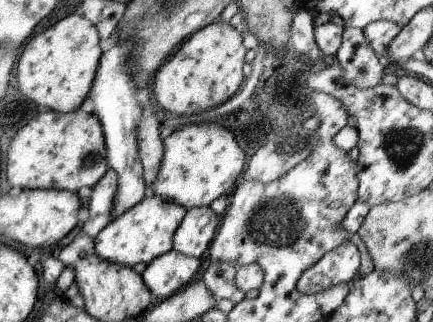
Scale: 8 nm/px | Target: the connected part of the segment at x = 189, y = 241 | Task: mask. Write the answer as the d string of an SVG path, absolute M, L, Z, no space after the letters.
M209 207L187 209L183 221L174 233L172 250L201 259L211 247L221 216Z

